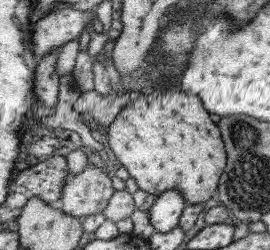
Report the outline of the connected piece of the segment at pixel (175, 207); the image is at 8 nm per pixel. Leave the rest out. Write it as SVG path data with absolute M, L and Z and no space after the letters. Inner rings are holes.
M174 188L164 190L162 194L158 195L147 215L152 228L156 232L164 234L179 223L180 214L186 205L183 202L182 194Z

